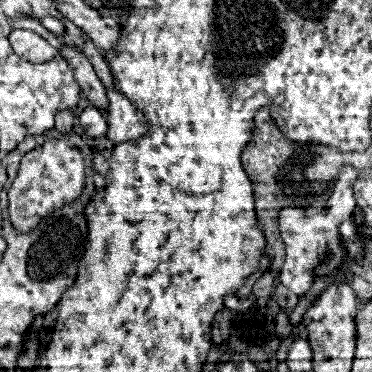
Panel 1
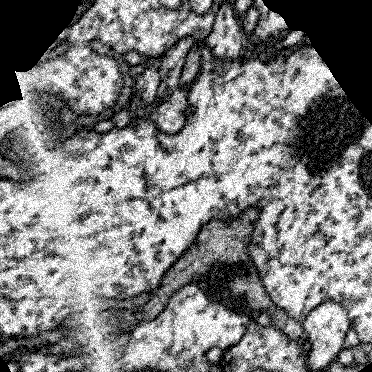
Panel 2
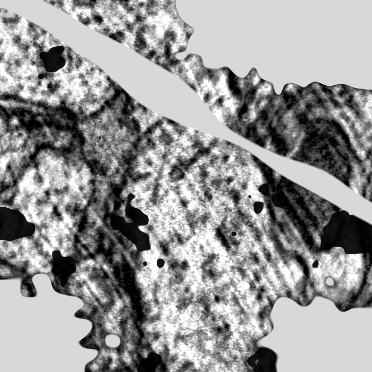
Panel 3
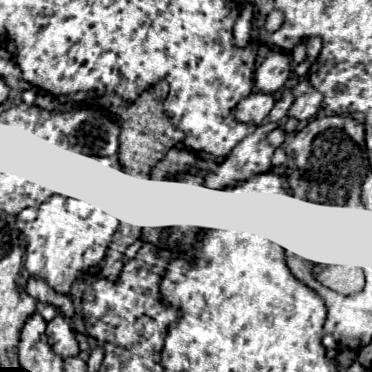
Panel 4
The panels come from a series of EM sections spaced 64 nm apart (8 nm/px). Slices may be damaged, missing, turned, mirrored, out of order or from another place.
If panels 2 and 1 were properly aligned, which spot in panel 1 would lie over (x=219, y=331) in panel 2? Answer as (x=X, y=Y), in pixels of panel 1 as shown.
(x=333, y=213)

